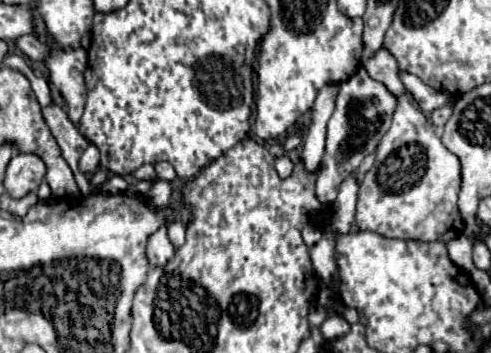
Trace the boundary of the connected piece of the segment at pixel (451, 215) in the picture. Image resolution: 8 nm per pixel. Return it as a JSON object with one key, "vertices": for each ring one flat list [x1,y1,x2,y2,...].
{"vertices":[[379,49,379,53,371,55,363,67,367,73,381,81,397,99,397,111,393,115,391,129,383,135,379,147,377,147,377,159,373,167,365,173,363,183,359,187,359,199,357,199,357,225,361,231,373,231,383,237,395,237,395,239,419,239,419,241,441,241,447,243,449,239,455,239,463,231,461,213,457,209,457,195,461,185,461,165,459,159,441,143,441,139,435,135,433,125,425,119,425,115,411,103,411,95,403,87,399,79,399,69,395,57,387,49]]}

